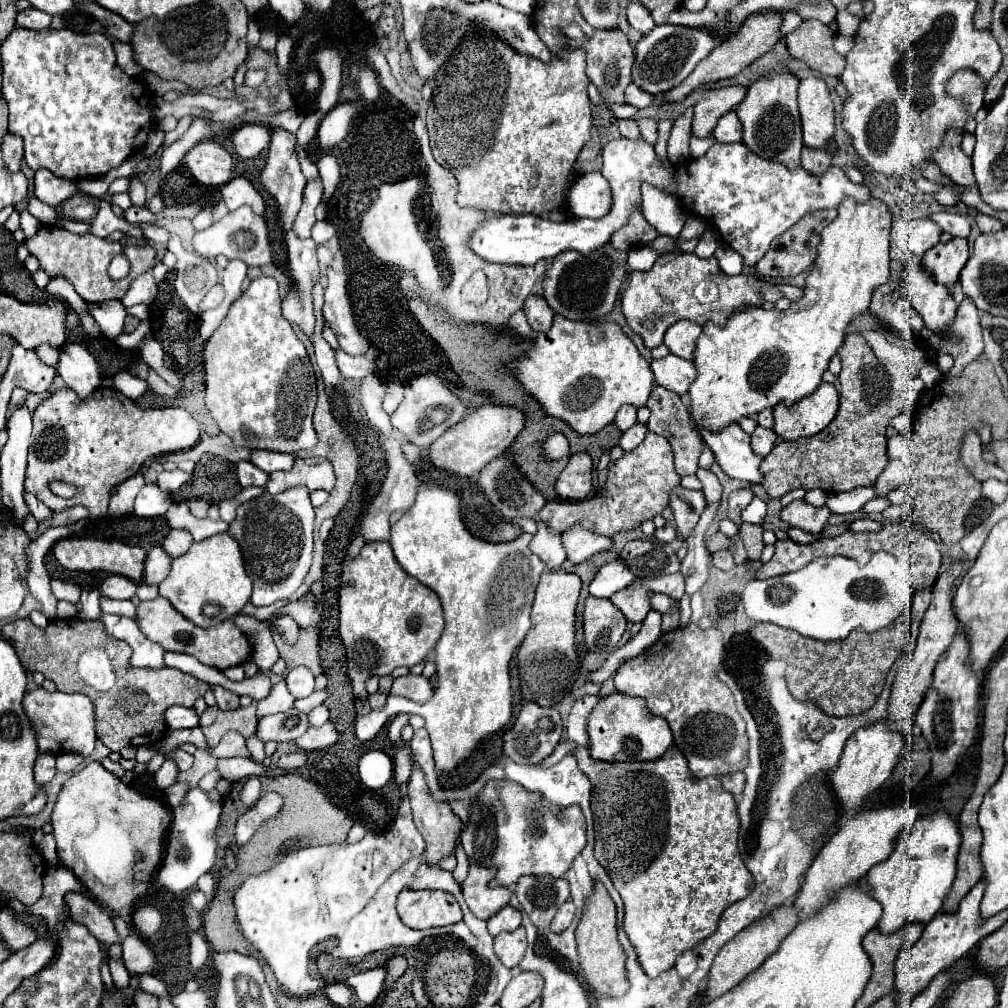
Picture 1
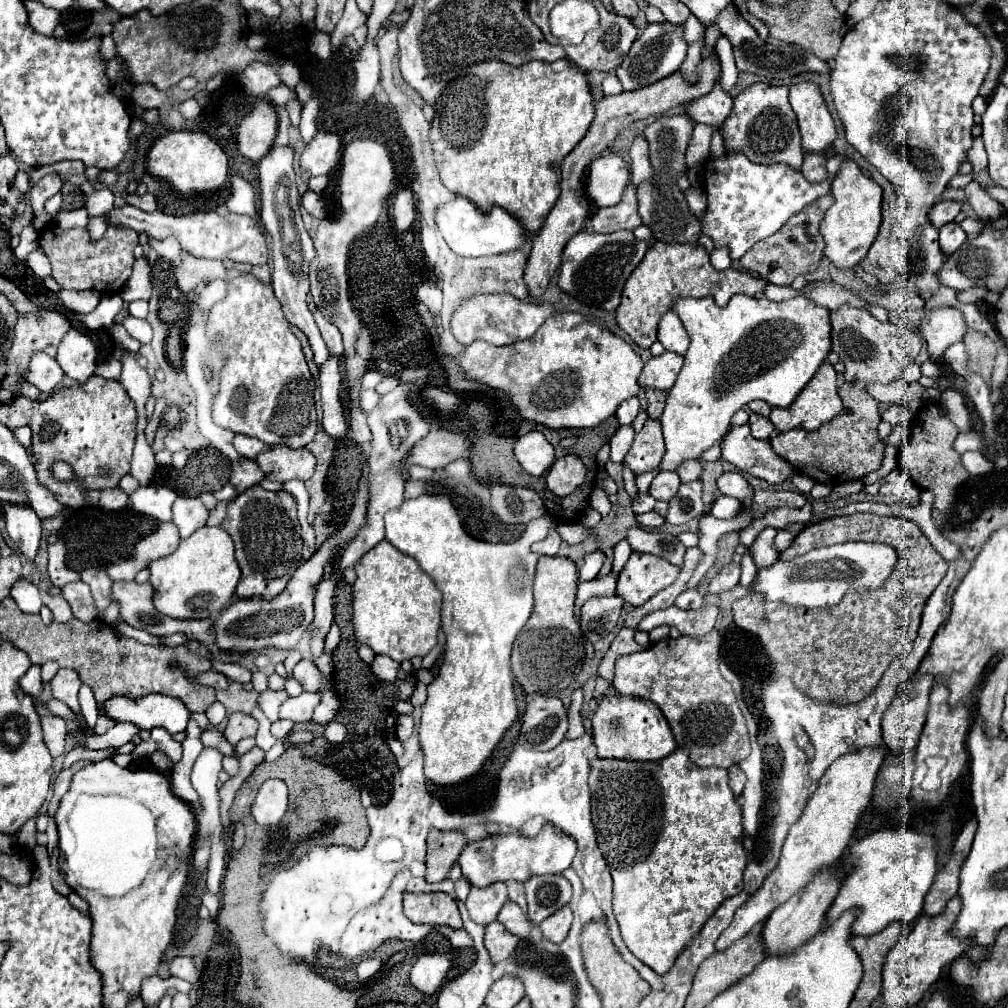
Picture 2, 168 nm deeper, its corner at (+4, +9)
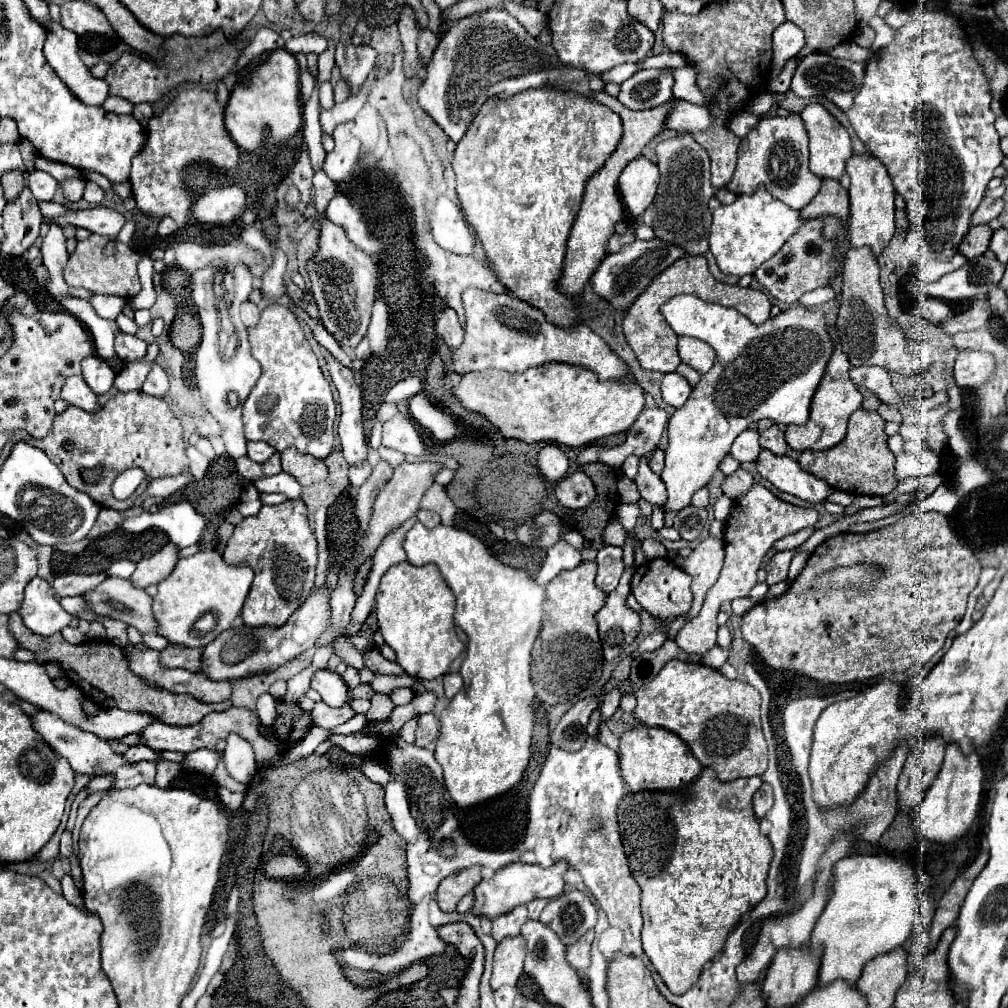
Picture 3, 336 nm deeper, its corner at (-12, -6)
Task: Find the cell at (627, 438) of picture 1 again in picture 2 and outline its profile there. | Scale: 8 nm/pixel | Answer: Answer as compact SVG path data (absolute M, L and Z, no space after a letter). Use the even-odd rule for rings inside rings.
M622 427L622 429L618 429L618 431L614 433L612 441L610 441L610 449L612 449L610 459L612 459L614 463L622 463L624 457L626 457L626 453L628 453L628 449L630 449L630 445L632 445L632 441L634 441L634 429L632 429L632 427Z

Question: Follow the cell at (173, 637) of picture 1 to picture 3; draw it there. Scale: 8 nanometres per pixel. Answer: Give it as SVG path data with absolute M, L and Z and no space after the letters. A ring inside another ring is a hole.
M106 578L100 588L84 594L94 612L134 626L142 636L158 634L158 622L152 612L152 598L146 590L132 586L130 580Z

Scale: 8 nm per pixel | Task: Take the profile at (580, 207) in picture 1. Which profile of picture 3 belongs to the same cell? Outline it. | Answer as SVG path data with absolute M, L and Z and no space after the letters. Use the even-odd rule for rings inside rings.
M644 156L634 158L620 174L618 192L630 216L638 218L650 206L658 190L660 172L654 162Z

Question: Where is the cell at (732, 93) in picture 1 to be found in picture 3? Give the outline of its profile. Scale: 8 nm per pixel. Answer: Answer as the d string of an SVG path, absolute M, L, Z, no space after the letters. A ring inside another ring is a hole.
M680 134L676 138L660 142L656 146L656 156L662 178L654 202L642 216L644 224L650 226L660 240L680 246L686 254L706 254L710 250L708 232L712 224L708 200L716 192L710 186L708 152L700 148L700 144L690 134Z

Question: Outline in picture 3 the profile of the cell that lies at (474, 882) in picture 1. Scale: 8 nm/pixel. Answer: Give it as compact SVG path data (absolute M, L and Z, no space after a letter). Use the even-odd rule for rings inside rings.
M516 906L514 910L500 914L492 920L492 938L494 940L502 940L506 936L516 936L520 934L522 924L528 920L528 910L526 906Z

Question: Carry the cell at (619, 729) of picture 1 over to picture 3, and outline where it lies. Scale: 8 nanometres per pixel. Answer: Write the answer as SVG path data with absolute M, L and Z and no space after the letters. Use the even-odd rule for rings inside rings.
M638 726L620 738L620 772L630 792L640 790L678 790L688 786L702 770L690 748L670 730L660 726Z

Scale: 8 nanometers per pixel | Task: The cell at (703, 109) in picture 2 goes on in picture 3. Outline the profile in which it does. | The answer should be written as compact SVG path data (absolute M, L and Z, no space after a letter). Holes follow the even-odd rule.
M678 100L672 116L668 116L666 128L678 130L680 134L686 132L704 132L714 124L714 116L706 106L696 106L686 100Z

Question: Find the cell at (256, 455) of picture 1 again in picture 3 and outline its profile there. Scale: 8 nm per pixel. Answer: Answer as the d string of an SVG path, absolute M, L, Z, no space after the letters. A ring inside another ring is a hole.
M248 442L248 458L262 464L264 460L268 460L276 450L266 444L266 442Z

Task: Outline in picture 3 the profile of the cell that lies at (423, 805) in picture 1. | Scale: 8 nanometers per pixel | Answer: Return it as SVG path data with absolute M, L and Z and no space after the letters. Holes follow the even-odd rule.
M470 866L466 870L460 870L460 872L454 872L450 874L448 878L444 878L438 886L438 894L436 894L436 900L438 900L438 906L444 910L444 912L452 912L458 904L458 900L462 896L466 896L468 892L474 890L474 886L482 880L480 876L482 872L482 866Z

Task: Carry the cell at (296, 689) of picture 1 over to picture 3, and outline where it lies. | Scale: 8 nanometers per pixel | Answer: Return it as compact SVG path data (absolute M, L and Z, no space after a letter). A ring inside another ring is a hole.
M320 670L312 678L312 688L322 696L322 702L326 702L332 708L340 708L344 704L350 704L350 692L342 680L332 670Z

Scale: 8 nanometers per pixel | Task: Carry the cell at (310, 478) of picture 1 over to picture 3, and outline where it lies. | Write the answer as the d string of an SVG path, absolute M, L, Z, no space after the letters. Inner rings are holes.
M288 448L280 454L282 470L298 480L300 486L310 486L314 482L322 482L328 478L328 468L322 460L316 460L314 456L298 454L294 448Z

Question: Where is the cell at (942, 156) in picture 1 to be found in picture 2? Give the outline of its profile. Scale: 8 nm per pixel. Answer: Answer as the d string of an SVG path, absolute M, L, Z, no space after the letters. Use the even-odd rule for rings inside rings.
M980 137L974 139L974 145L968 151L968 161L974 165L974 173L978 173L980 169L984 169L988 165L988 155L986 155L986 149L984 149L984 143Z

